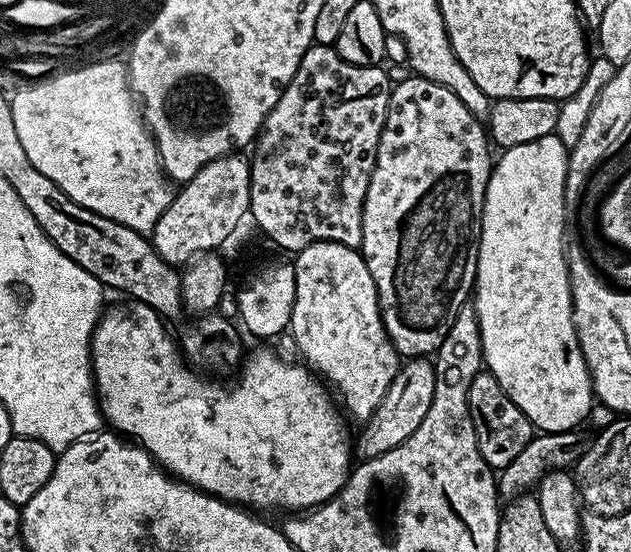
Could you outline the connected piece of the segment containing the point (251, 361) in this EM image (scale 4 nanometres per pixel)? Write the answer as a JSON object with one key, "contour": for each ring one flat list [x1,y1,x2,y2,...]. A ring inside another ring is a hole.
{"contour":[[129,299,124,303,126,305,117,305,114,309,109,307,102,312,101,319,97,322,93,332,94,341,91,343,91,351,93,352,93,384,97,399,101,402,101,415,108,424,110,421,114,425,110,426,118,434,128,435,130,438,136,439,141,448,148,451,157,464,166,473,176,477,177,480,194,485,195,488,201,489,204,493,209,493,213,497,221,497,224,501,232,501,233,504,242,507,252,507,257,511,263,511,261,509,308,511,322,505,324,501,331,500,335,494,341,491,345,486,345,480,349,478,351,472,351,464,349,465,349,459,351,460,351,435,349,437,348,431,345,430,346,418,343,416,334,394,327,388,326,382,318,377,312,369,301,363,288,365,279,354,272,353,269,349,257,349,250,357,248,354,244,358,243,364,240,366,240,369,242,368,241,378,234,385,220,385,217,382,220,380,206,379,198,370,187,364,178,342,174,338,173,341,169,338,169,333,165,330,167,325,161,314,155,312,150,305,145,305,141,301],[113,337,121,337,121,345,117,345,117,341]]}

